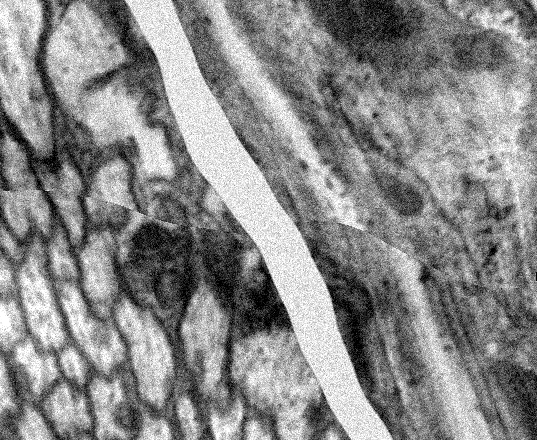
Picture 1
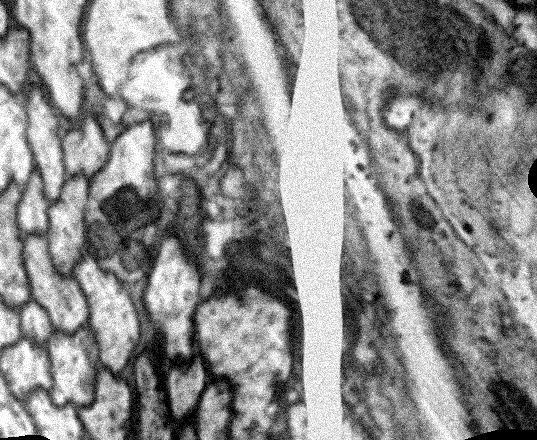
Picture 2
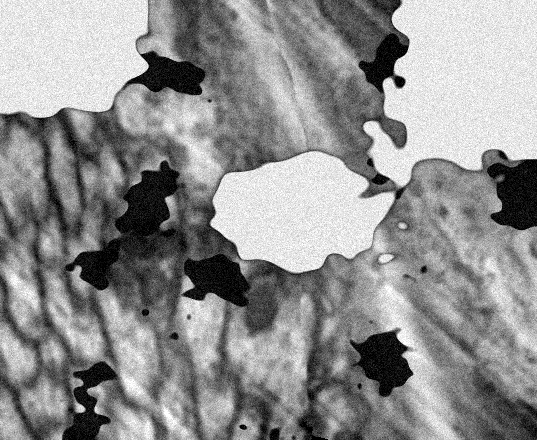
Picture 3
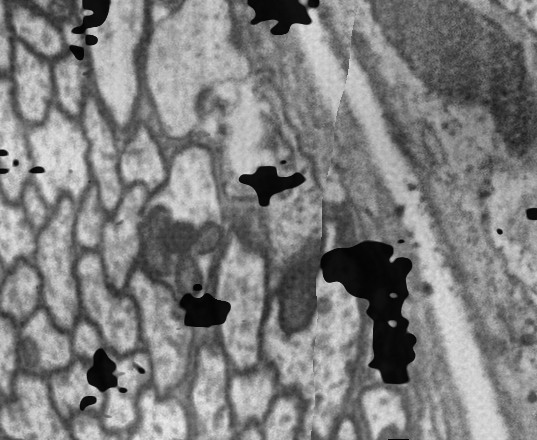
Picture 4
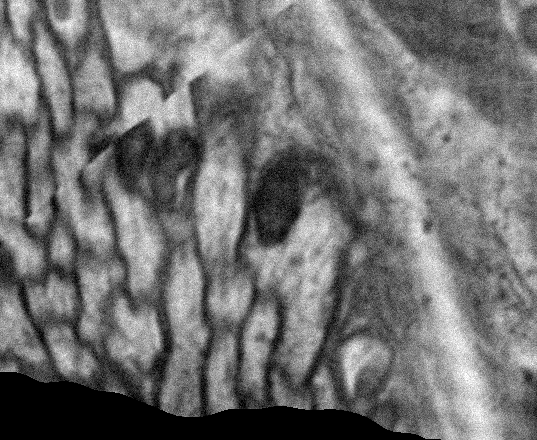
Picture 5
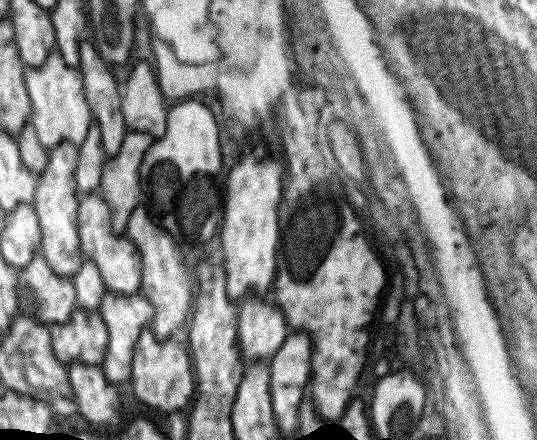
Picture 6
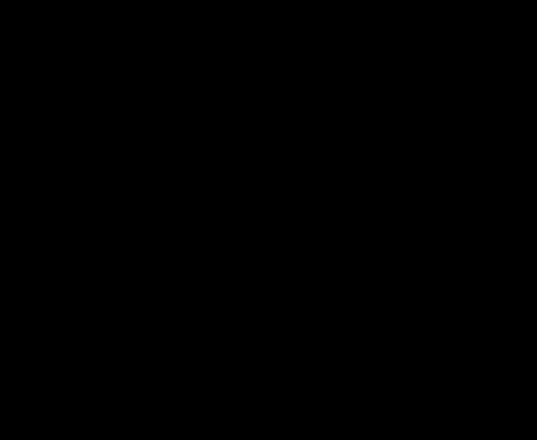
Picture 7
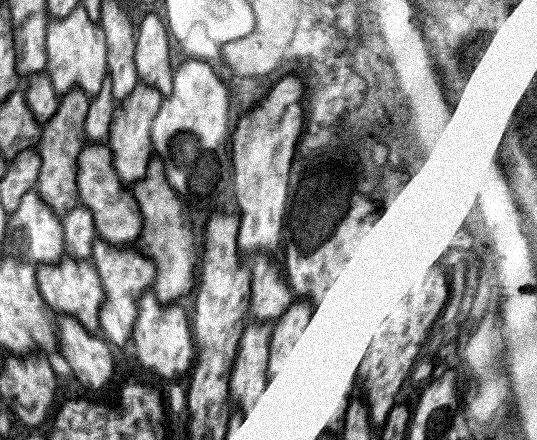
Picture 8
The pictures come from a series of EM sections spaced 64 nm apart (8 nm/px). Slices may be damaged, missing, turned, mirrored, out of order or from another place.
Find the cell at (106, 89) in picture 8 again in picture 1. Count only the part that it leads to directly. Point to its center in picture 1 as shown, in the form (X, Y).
(64, 265)

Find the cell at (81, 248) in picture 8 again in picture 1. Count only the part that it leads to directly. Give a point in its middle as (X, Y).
(75, 369)

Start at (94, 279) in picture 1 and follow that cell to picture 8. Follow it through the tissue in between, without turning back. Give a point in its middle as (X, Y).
(130, 134)

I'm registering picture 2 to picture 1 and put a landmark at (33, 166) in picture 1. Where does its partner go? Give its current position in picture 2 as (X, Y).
(60, 133)

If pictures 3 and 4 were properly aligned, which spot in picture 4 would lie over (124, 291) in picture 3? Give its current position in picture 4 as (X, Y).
(161, 289)

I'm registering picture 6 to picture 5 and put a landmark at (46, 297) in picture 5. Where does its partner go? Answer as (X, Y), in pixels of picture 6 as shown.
(75, 346)

